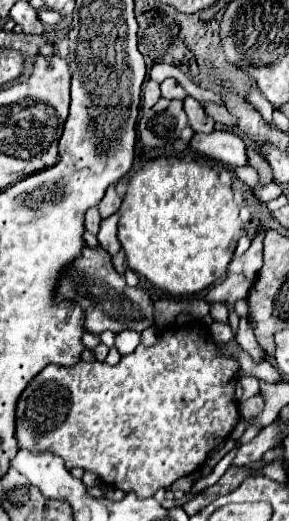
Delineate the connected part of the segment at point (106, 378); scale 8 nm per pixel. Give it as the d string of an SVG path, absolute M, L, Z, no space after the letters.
M191 323L191 325L183 325L183 327L171 327L167 331L163 331L157 339L155 345L145 347L139 345L133 353L123 355L121 361L117 365L107 365L107 363L99 363L99 361L79 361L73 367L59 367L59 365L47 365L31 383L29 389L25 389L25 393L21 395L21 401L17 403L17 439L19 439L19 447L27 447L27 449L49 449L53 453L57 453L59 457L63 457L67 469L73 467L81 467L85 471L95 473L105 485L117 487L125 493L133 491L139 497L151 497L157 489L161 487L171 487L177 479L193 473L197 467L201 467L207 459L207 455L219 445L219 439L227 439L227 435L235 429L235 425L239 423L239 407L235 401L235 387L237 387L237 371L239 371L239 361L233 355L225 355L223 353L223 343L213 341L213 337L209 335L207 327L201 323Z

